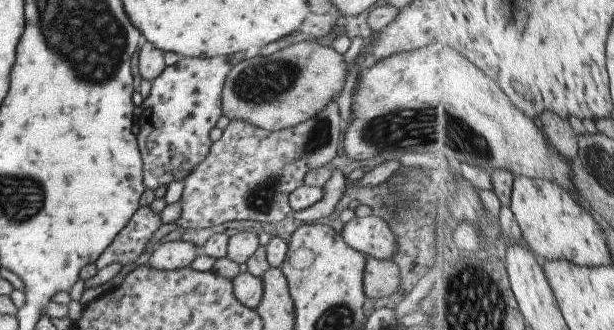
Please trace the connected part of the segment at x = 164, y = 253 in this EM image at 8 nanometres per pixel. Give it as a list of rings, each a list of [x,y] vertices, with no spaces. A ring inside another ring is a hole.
[[[183,239],[163,242],[154,247],[149,264],[159,270],[189,267],[200,251],[196,244]]]

